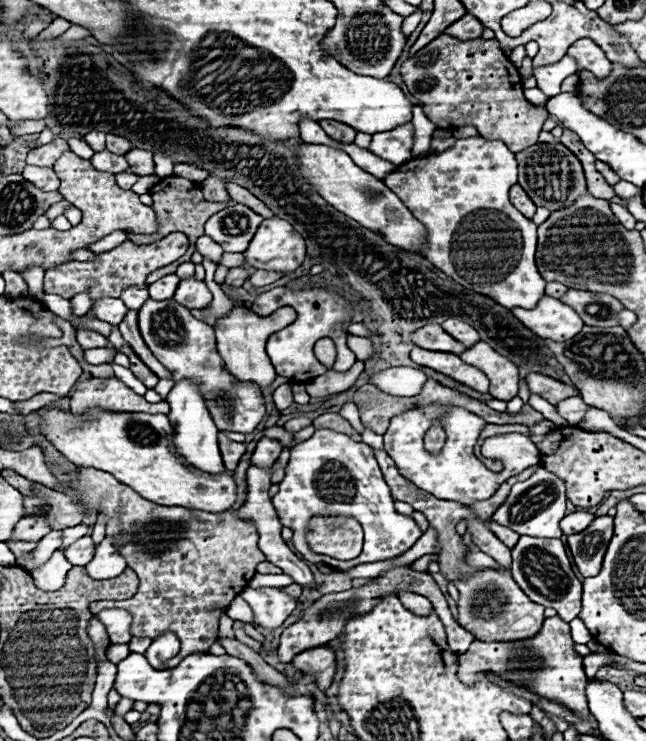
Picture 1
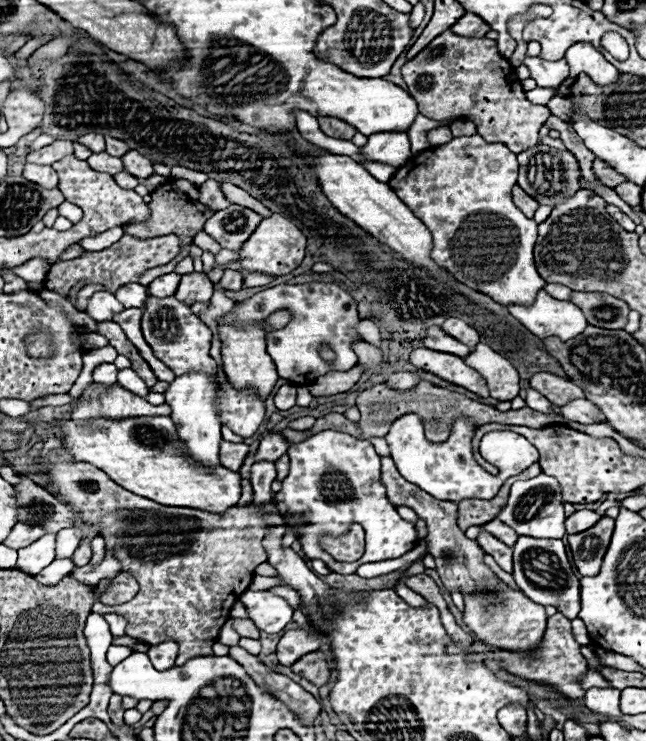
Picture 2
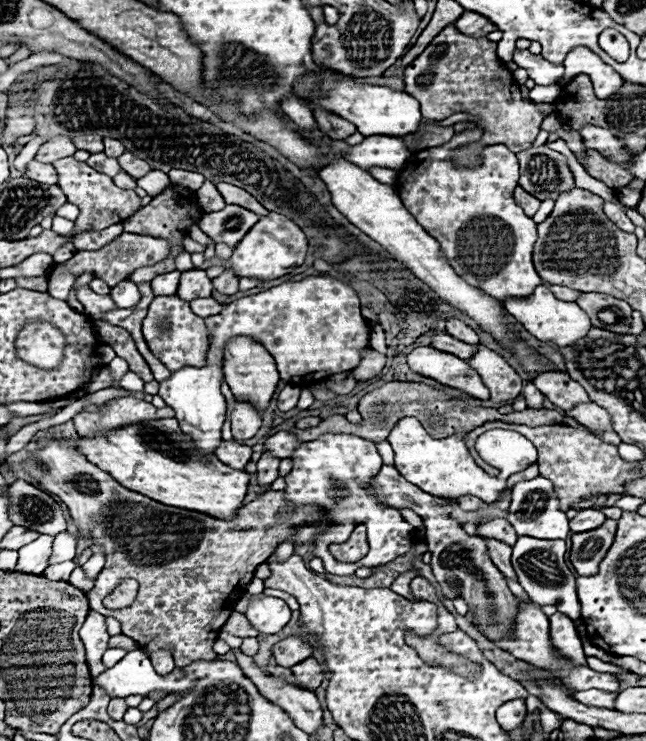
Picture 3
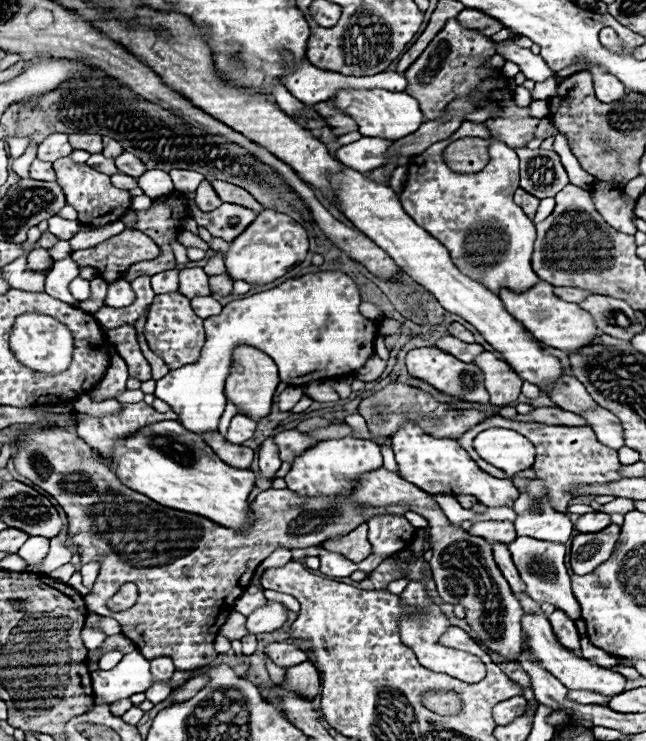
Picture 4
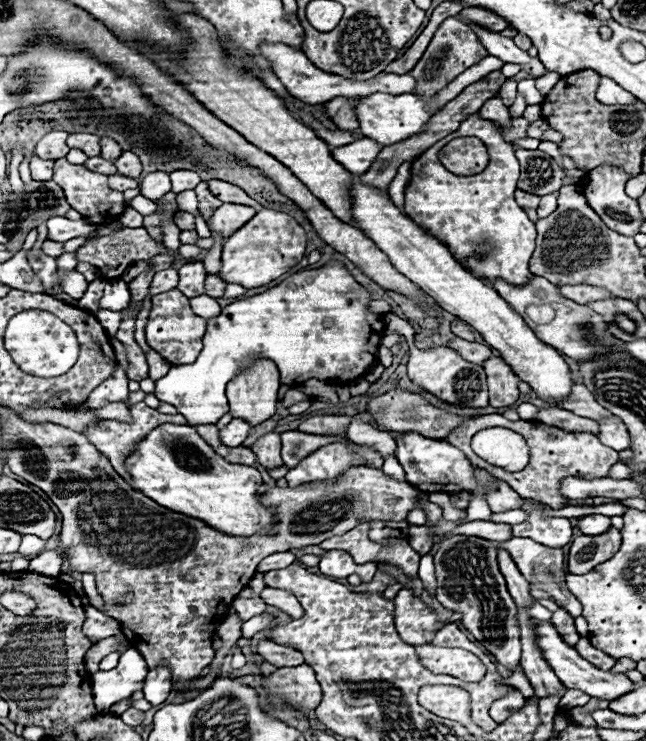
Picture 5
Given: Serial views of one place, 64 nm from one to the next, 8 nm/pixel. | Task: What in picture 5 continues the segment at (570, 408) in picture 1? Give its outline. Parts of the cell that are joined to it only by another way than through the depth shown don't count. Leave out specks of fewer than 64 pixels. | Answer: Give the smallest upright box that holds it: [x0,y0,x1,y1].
[600,416,630,452]

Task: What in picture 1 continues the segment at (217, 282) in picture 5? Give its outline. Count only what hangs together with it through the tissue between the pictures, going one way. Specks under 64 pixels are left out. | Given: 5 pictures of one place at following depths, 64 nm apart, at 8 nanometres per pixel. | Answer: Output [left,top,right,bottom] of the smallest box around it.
[224,268,250,288]

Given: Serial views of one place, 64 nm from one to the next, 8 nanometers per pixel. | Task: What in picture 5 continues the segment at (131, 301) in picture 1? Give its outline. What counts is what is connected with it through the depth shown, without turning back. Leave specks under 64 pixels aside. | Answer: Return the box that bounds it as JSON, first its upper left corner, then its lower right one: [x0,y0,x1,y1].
[100,278,130,312]

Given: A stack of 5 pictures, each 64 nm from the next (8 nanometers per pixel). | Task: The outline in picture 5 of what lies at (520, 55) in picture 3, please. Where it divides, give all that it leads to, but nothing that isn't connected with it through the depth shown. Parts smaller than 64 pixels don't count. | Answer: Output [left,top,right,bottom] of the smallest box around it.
[466,22,546,76]

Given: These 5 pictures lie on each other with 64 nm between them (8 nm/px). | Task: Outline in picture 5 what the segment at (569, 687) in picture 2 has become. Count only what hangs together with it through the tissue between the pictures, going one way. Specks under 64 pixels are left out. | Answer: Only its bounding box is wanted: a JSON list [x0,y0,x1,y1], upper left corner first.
[552,608,580,646]

